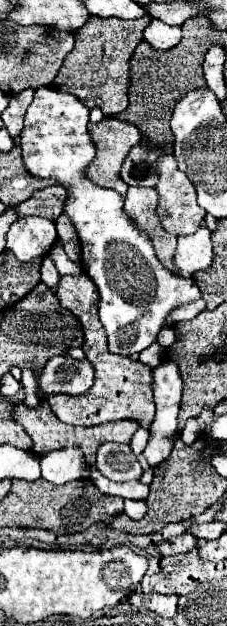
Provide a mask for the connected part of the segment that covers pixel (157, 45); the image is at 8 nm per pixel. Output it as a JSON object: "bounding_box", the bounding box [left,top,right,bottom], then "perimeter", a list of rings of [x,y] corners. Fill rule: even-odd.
{"bounding_box":[143,19,181,49],"perimeter":[[[151,19],[151,23],[143,31],[143,39],[153,49],[171,49],[181,41],[181,27],[171,27],[159,19]]]}

